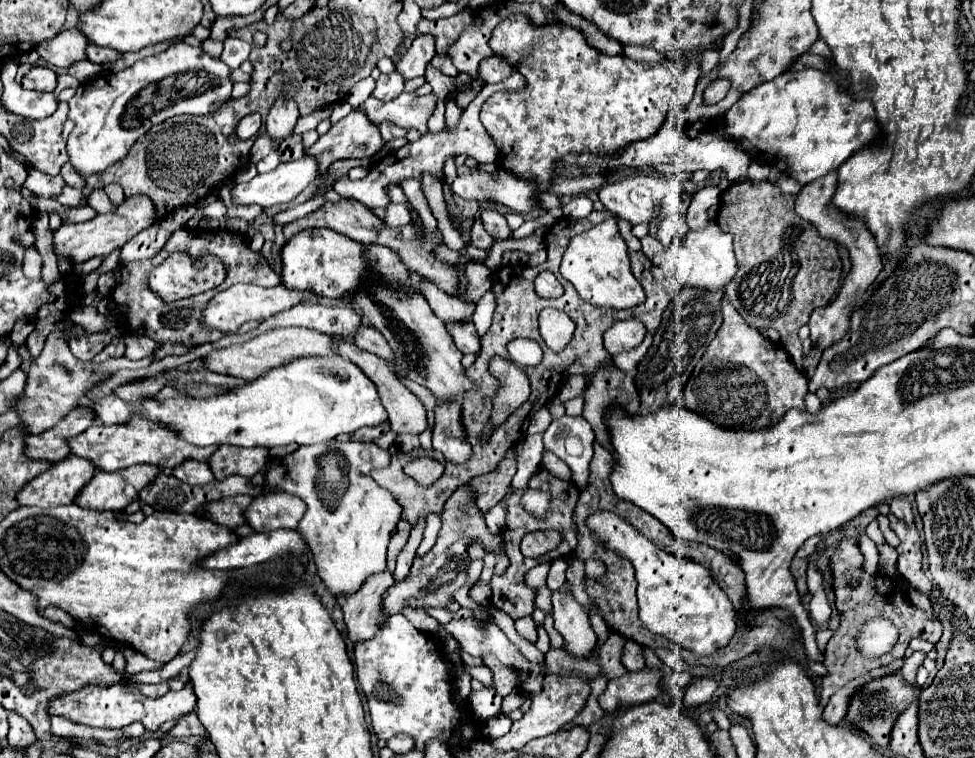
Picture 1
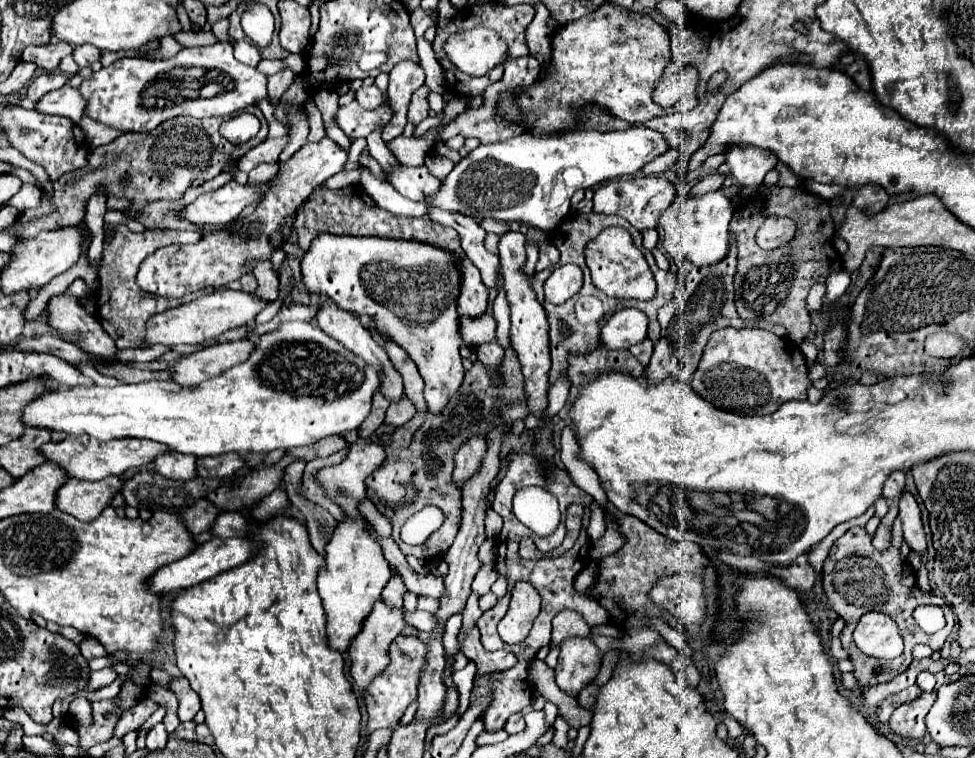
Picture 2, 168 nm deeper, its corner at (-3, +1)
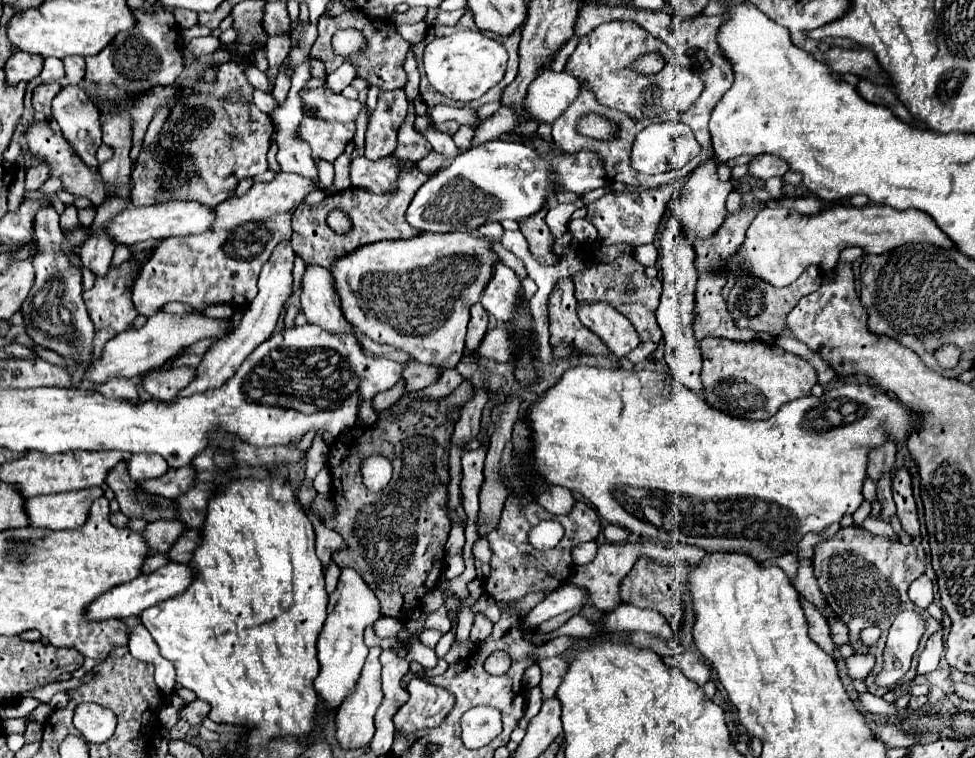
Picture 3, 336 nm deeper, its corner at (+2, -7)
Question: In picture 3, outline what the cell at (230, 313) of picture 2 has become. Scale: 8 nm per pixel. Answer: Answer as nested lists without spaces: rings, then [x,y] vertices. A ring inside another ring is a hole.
[[[158,312],[158,314],[150,316],[142,328],[130,328],[130,330],[118,334],[116,338],[112,338],[106,344],[102,358],[98,358],[94,362],[94,366],[90,368],[90,374],[86,374],[86,378],[90,378],[92,382],[106,382],[106,378],[110,378],[110,376],[134,378],[134,376],[146,374],[154,368],[160,368],[170,356],[174,356],[182,348],[186,348],[194,342],[206,340],[206,338],[222,338],[232,328],[234,328],[234,324],[230,320],[210,318],[202,312],[192,312],[192,314],[184,314],[184,316]]]

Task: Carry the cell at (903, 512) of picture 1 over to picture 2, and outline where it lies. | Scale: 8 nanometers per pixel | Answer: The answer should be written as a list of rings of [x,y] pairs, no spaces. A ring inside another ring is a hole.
[[[897,470],[895,474],[889,474],[889,480],[883,484],[883,496],[887,500],[897,500],[903,494],[903,488],[905,488],[905,474]]]

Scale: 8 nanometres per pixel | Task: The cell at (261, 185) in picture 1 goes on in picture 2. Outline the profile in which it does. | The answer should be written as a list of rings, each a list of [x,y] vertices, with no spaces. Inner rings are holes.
[[[227,182],[217,190],[201,194],[197,200],[193,200],[189,206],[177,212],[177,216],[181,220],[199,224],[205,228],[223,226],[223,224],[233,222],[249,202],[261,200],[265,190],[267,190],[267,184],[253,188],[249,184]]]

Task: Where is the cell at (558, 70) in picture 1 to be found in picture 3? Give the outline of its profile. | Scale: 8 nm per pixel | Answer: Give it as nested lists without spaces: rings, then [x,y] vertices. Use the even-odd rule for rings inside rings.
[[[612,20],[606,24],[596,26],[590,34],[582,36],[576,50],[570,54],[564,70],[570,72],[574,78],[578,78],[582,84],[586,84],[596,100],[600,100],[600,104],[620,110],[624,114],[628,114],[632,120],[640,120],[644,118],[648,112],[642,104],[642,90],[650,84],[658,84],[662,88],[662,72],[660,74],[640,74],[634,68],[634,62],[646,54],[666,54],[668,46],[646,34],[646,30],[642,30],[636,22],[620,22],[620,20]]]

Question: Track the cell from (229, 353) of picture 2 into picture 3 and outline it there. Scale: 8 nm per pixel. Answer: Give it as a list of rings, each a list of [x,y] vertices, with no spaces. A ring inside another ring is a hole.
[[[180,366],[180,368],[156,368],[150,370],[144,378],[144,388],[156,400],[174,400],[174,396],[184,390],[196,376],[196,368]]]

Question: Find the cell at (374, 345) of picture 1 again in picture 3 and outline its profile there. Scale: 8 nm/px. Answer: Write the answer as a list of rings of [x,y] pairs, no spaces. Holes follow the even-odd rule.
[[[414,360],[402,364],[402,380],[404,380],[408,392],[416,392],[416,390],[422,390],[422,388],[434,384],[438,380],[438,376],[440,376],[438,368],[420,366]]]

